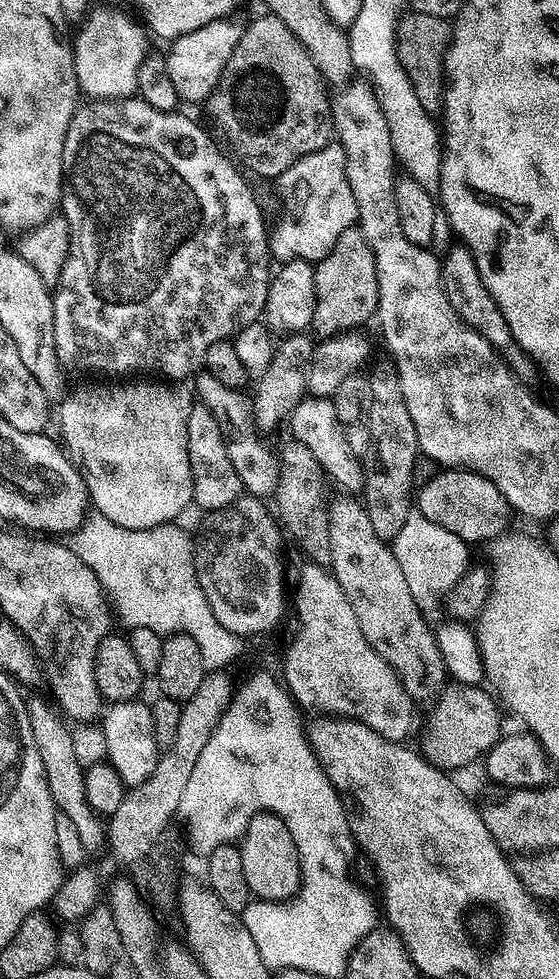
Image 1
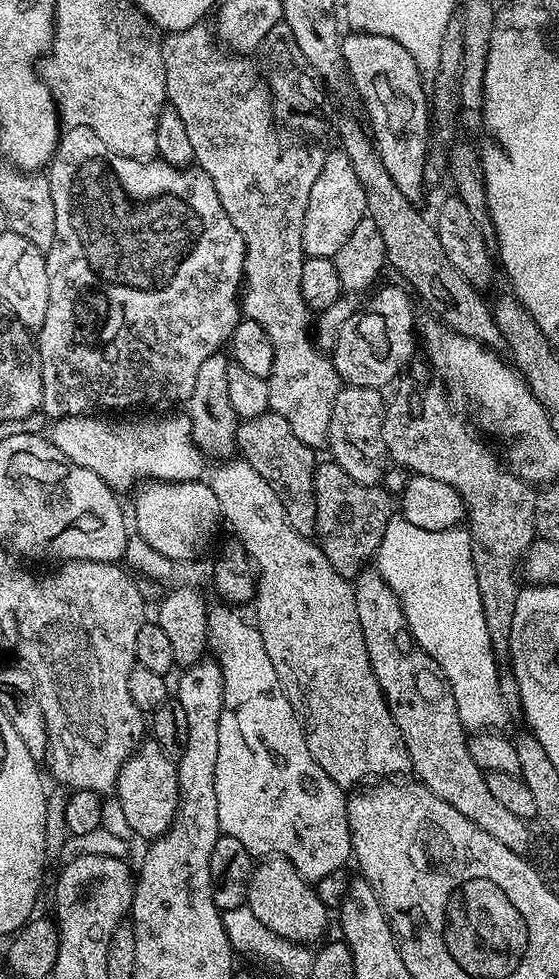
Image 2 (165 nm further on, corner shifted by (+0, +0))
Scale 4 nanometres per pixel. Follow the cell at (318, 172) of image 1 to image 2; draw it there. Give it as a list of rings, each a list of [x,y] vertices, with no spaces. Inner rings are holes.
[[[343,150],[329,151],[322,162],[322,171],[314,186],[310,186],[310,198],[306,202],[306,218],[302,218],[302,246],[305,257],[334,258],[338,250],[350,238],[354,226],[362,222],[368,207],[366,206],[366,190],[362,190],[362,182],[358,182],[358,174],[354,174],[354,166],[350,166],[350,158],[346,158]]]

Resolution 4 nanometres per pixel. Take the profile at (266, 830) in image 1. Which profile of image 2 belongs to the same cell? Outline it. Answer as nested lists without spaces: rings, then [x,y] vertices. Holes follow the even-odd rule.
[[[273,854],[261,859],[252,869],[247,906],[267,930],[288,941],[308,946],[312,944],[311,940],[319,941],[319,936],[328,928],[328,908],[312,888],[315,887],[286,857]]]

